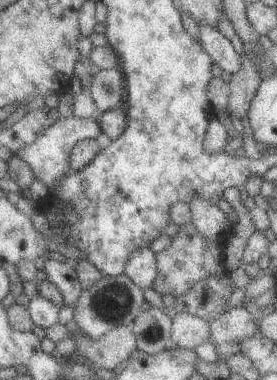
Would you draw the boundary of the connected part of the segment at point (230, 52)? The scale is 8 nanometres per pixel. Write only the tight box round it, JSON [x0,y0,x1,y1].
[198,22,240,75]

